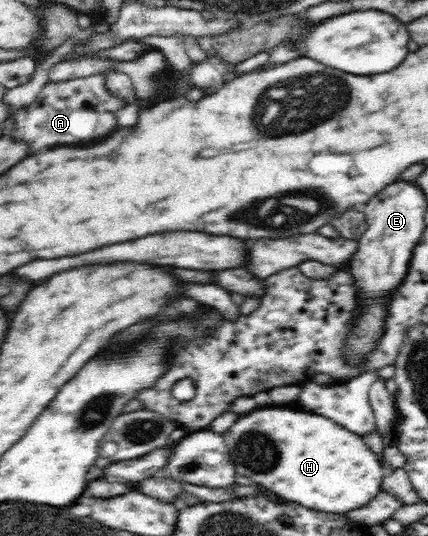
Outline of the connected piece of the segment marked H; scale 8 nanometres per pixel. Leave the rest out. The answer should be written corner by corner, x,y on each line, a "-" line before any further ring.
257,408
252,416
248,414
240,418
221,436
228,448
237,476
246,477
253,483
264,486
268,492
284,500
296,502
318,512
344,515
350,510
366,506
380,493
380,484
386,474
378,455
364,443
360,435
348,432
332,420
316,414
294,412
284,408

